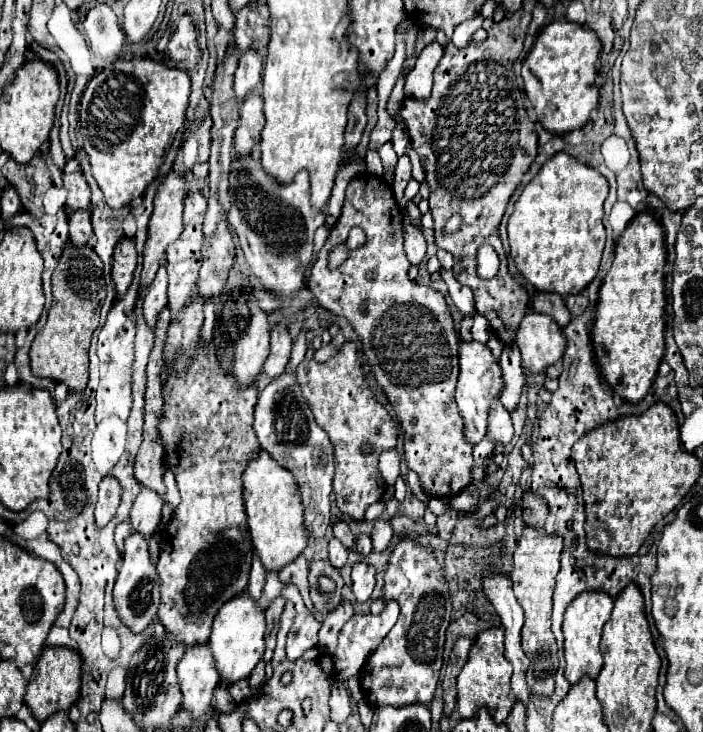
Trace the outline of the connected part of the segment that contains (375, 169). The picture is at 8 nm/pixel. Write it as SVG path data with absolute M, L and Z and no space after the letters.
M367 152L365 154L365 166L367 166L367 172L371 172L375 176L383 174L383 164L381 164L381 158L379 158L377 152Z

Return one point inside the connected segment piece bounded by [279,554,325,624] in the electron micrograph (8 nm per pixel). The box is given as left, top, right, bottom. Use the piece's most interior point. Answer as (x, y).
(295, 573)

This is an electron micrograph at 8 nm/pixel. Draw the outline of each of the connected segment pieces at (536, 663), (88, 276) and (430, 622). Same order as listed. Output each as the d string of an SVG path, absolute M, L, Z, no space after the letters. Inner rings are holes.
M525 526L523 534L519 536L517 548L513 552L511 580L513 580L515 596L525 610L525 626L521 630L521 636L523 636L523 650L527 658L531 660L527 670L527 684L531 686L531 692L537 692L543 696L553 692L555 672L559 666L557 642L551 632L551 596L553 596L557 572L559 572L561 550L563 550L563 538L557 532L547 534L545 528L537 530L537 528Z
M65 246L61 254L61 264L53 274L53 304L49 308L49 318L45 328L35 336L31 346L31 372L39 378L51 378L65 384L71 392L85 390L89 382L89 342L99 324L101 300L105 300L105 280L103 264L93 248L73 248Z
M401 538L395 548L389 554L389 566L385 570L385 586L379 594L383 602L395 600L401 606L401 614L397 624L391 628L391 632L385 636L385 640L377 646L377 650L369 656L365 662L365 668L359 672L361 676L361 686L363 692L367 692L367 698L371 698L373 706L405 706L405 704L429 704L437 682L439 682L439 672L443 666L443 644L445 644L445 630L449 626L451 618L451 592L449 584L443 572L443 566L439 564L437 556L423 546L421 542L413 538ZM385 680L391 684L385 686Z

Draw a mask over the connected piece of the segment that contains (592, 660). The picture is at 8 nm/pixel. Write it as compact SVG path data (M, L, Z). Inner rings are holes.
M591 592L589 596L579 596L565 612L563 634L565 634L565 678L569 684L577 684L583 676L597 678L603 668L603 656L599 650L599 642L603 636L603 626L607 624L613 610L613 600L605 596L605 592Z

